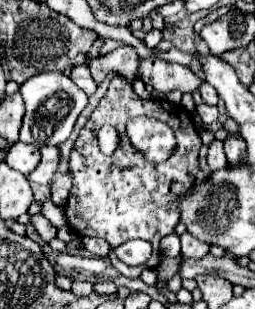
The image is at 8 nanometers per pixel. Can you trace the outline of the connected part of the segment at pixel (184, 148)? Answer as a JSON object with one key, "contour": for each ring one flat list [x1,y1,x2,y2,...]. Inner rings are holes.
{"contour":[[115,76,113,88,107,90,99,106,93,110,69,158,69,170,73,174,75,184,65,204,67,224,75,234,105,238,111,244,111,250,133,238,151,242,153,254,141,266,127,266,115,256,115,252,109,254,113,268,125,278,139,278,145,268,157,268,161,262,159,242,163,236,171,234,179,224,181,218,179,200,195,186,195,176,199,172,199,148,201,148,199,134,189,112,183,106,173,106,167,100,139,98,125,76],[137,116,157,118,175,132,177,150,173,150,171,158,155,164,145,162,141,154,137,156,133,152,133,146,129,146,129,136,125,134,125,126,129,120],[103,124,111,124,121,134,121,144,113,156,105,156,97,144,97,132]]}

